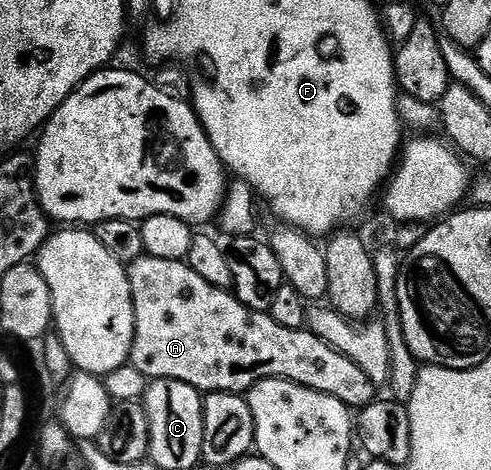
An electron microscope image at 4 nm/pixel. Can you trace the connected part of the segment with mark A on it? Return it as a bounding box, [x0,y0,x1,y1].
[127,257,377,409]

